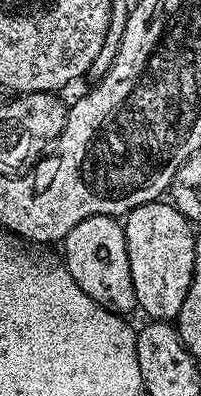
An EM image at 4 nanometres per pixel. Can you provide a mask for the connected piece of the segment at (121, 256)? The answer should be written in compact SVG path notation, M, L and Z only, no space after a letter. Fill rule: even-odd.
M100 214L99 216L91 216L87 220L79 220L79 224L75 224L63 239L63 247L65 246L65 266L69 269L69 274L73 277L73 282L78 291L98 306L104 306L114 312L126 312L125 310L134 309L137 306L137 297L135 296L135 288L130 278L130 268L128 258L125 252L124 239L120 230L112 217L108 214Z

